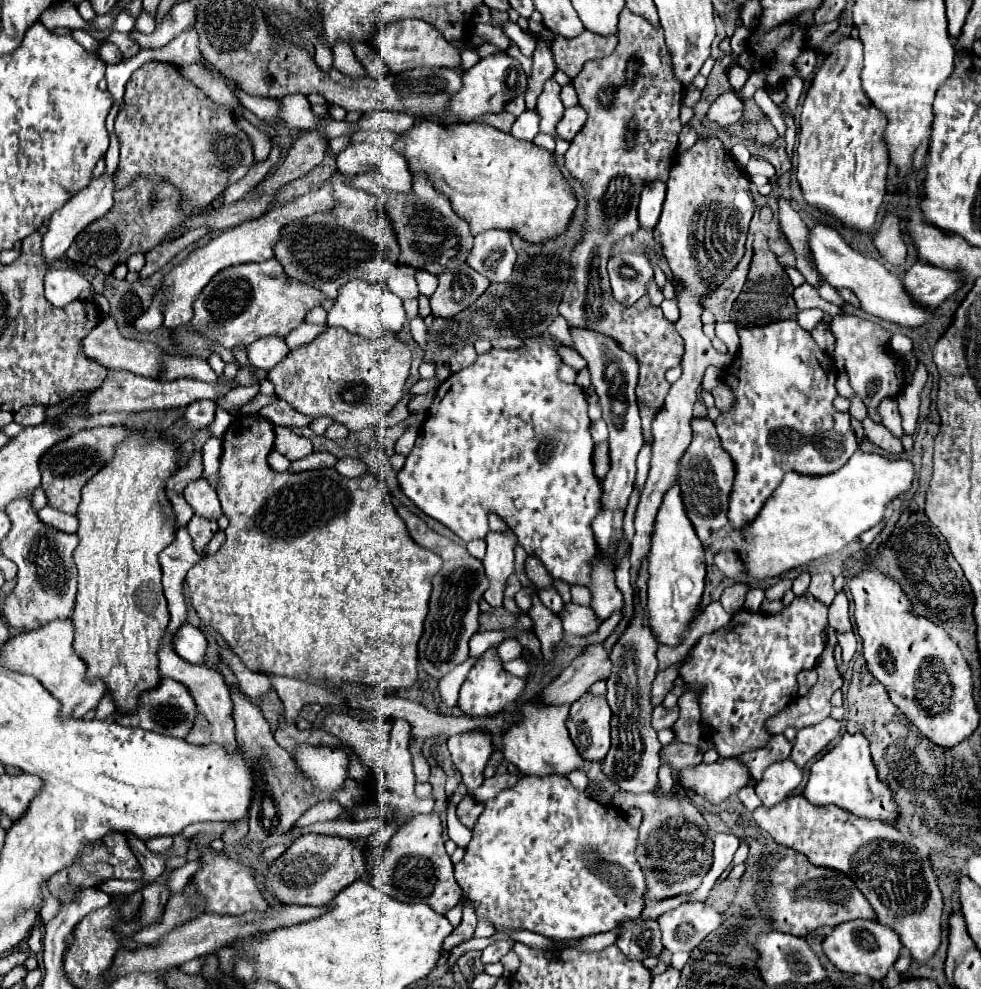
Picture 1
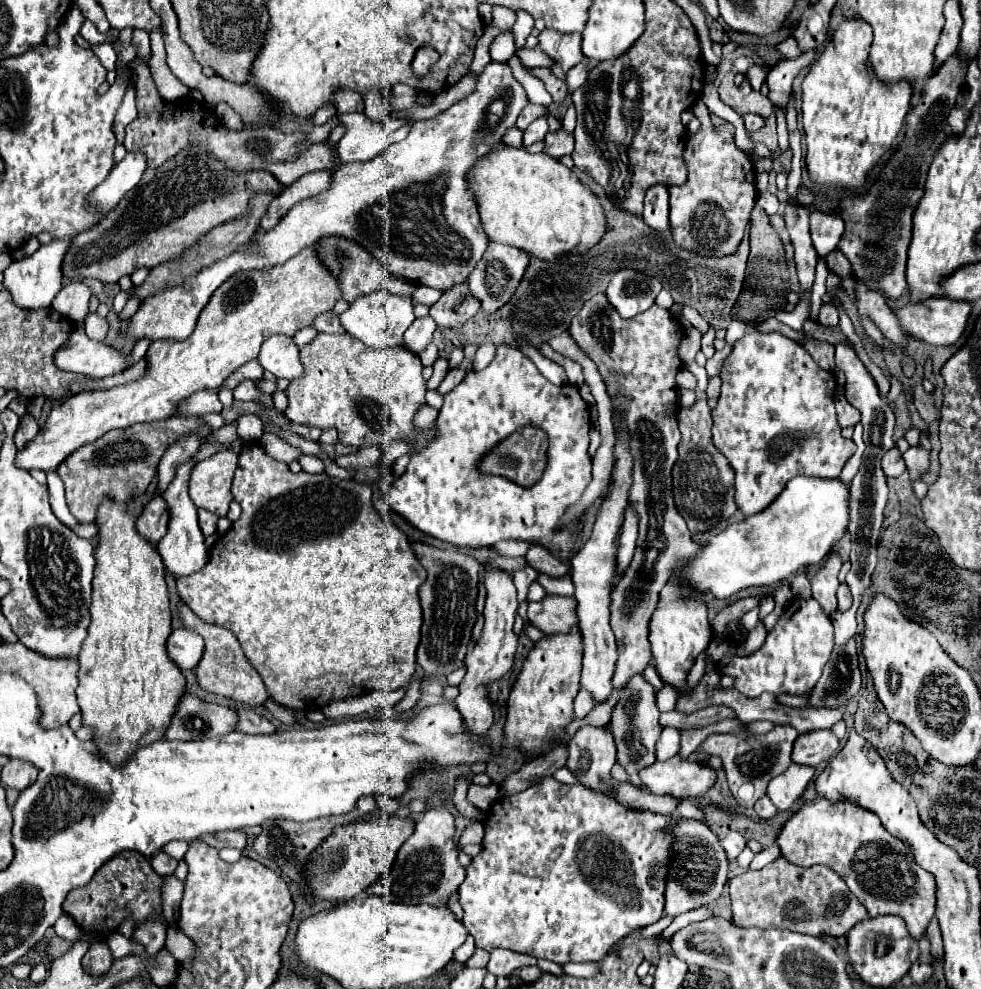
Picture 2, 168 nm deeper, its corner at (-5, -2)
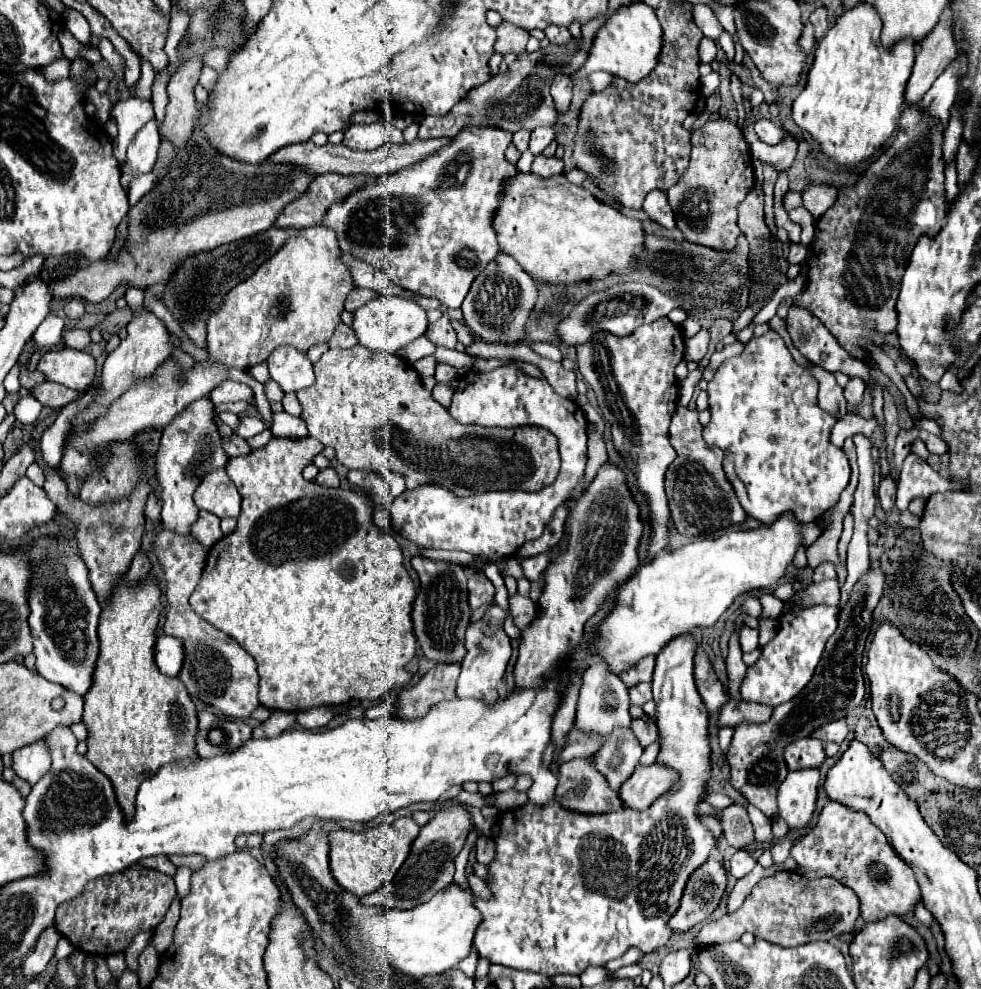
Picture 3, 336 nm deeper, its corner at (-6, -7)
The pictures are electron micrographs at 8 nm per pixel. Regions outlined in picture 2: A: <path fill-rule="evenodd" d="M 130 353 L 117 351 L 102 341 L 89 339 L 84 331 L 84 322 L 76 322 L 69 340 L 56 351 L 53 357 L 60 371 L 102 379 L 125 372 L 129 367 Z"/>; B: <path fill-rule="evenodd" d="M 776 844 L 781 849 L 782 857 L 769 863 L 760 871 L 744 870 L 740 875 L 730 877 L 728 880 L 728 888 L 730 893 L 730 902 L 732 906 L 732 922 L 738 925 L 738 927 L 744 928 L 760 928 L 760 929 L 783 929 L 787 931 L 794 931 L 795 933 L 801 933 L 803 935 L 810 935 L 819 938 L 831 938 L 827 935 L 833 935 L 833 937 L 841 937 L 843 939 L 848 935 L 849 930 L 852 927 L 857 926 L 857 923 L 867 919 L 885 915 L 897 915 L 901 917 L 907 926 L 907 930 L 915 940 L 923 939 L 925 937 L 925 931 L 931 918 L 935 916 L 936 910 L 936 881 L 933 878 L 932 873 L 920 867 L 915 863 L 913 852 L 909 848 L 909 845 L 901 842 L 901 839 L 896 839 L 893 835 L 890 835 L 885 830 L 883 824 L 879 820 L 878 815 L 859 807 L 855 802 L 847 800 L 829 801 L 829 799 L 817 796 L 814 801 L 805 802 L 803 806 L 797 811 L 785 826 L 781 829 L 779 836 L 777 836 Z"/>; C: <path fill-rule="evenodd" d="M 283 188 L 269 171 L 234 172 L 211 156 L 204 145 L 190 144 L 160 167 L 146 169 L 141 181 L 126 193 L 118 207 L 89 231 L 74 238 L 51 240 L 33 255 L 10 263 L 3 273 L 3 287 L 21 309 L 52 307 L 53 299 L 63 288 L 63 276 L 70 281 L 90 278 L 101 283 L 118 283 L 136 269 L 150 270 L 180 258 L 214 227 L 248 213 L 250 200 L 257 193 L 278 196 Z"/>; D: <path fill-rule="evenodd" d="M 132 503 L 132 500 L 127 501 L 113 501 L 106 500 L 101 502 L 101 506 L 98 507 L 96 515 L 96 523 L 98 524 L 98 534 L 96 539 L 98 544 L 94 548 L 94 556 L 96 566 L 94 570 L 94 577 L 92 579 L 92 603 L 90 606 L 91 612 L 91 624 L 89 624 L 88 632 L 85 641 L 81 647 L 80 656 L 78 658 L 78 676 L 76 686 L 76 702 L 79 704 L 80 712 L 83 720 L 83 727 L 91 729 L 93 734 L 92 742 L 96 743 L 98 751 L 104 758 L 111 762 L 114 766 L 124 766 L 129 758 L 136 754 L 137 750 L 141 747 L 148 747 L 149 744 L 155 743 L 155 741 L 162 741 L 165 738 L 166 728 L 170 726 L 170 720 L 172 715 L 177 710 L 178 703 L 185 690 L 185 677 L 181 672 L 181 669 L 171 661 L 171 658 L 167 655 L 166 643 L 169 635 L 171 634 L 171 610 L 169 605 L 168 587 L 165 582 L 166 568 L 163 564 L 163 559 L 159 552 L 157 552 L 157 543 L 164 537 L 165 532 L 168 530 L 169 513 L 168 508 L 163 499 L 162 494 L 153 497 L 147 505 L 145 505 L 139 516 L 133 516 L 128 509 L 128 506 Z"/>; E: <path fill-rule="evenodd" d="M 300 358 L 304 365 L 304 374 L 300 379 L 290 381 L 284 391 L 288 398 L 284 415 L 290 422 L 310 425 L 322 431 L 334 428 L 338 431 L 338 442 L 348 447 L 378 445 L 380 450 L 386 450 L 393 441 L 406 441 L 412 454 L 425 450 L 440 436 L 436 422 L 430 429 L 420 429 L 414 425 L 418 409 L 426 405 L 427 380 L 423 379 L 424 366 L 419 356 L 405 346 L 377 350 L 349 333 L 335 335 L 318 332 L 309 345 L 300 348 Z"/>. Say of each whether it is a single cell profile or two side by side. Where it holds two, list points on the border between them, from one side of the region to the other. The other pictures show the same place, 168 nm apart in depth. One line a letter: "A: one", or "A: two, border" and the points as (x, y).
A: one
B: two, border (782, 856), (803, 867), (819, 863), (832, 868), (870, 917)
C: two, border (72, 238), (60, 262), (62, 276)
D: two, border (138, 516), (134, 523), (136, 530), (155, 546)
E: one

